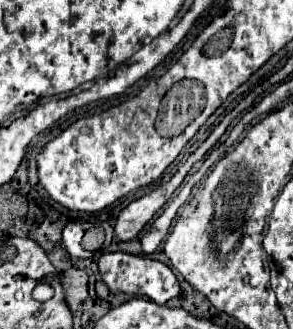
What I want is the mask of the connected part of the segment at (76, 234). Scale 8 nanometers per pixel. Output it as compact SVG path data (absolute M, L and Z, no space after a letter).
M71 221L71 223L65 225L65 229L63 229L63 245L65 245L67 253L71 257L75 257L75 259L91 257L91 253L81 247L81 237L83 237L83 221Z

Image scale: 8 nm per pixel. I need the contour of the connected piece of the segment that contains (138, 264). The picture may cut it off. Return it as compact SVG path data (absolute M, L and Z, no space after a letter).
M103 253L99 257L99 273L113 293L129 293L129 295L143 295L155 303L167 303L175 295L179 295L179 281L175 273L161 261L153 261L143 255L129 255L129 253Z

